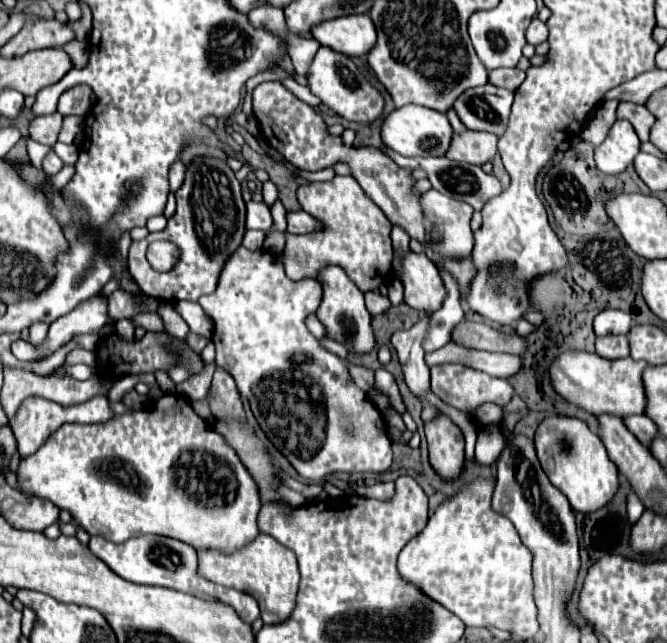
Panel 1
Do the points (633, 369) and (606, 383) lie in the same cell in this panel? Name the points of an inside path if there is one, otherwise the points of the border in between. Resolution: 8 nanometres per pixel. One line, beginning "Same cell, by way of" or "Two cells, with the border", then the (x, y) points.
Same cell, by way of (616, 367)

